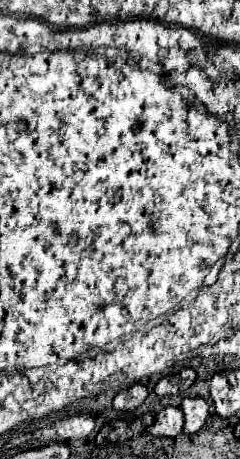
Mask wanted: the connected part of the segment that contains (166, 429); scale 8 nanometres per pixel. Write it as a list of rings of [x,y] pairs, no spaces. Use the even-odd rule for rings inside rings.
[[[163,408],[155,418],[155,424],[149,426],[147,432],[151,436],[167,436],[167,438],[179,436],[183,432],[183,412],[181,412],[181,408]]]

